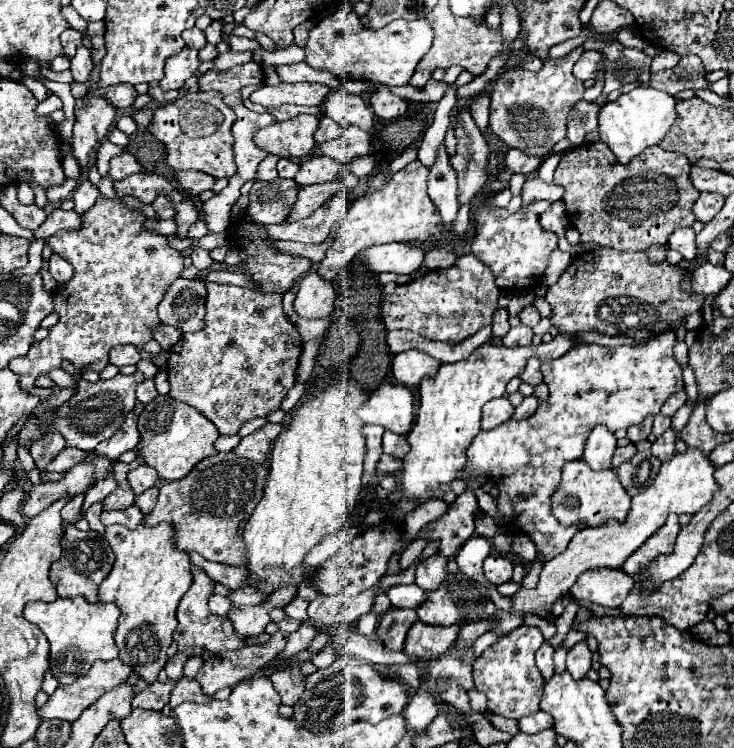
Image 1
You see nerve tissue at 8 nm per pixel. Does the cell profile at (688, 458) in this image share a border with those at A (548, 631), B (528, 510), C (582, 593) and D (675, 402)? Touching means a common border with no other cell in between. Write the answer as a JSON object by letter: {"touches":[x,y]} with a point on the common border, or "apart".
{"A":{"touches":[530,612]},"B":{"touches":[564,550]},"C":{"touches":[591,569]},"D":"apart"}

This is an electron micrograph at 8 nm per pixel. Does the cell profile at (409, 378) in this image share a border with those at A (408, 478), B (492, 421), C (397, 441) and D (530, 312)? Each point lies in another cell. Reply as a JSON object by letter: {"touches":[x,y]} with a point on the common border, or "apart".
{"A":{"touches":[429,376]},"B":"apart","C":"apart","D":"apart"}

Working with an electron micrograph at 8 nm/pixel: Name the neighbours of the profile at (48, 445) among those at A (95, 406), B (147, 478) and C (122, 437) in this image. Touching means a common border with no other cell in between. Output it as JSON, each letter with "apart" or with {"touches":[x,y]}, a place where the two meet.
{"A":{"touches":[61,434]},"B":"apart","C":"apart"}

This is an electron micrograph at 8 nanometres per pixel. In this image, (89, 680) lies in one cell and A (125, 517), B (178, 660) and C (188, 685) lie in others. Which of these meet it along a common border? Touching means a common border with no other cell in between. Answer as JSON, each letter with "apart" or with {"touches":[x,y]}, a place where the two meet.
{"A":"apart","B":"apart","C":"apart"}

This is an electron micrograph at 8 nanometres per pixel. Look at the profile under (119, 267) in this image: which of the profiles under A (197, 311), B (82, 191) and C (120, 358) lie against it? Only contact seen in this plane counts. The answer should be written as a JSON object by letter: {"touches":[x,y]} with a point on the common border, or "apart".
{"A":{"touches":[162,298]},"B":{"touches":[92,205]},"C":{"touches":[118,345]}}

